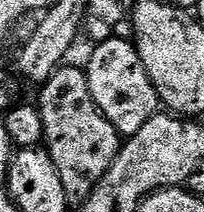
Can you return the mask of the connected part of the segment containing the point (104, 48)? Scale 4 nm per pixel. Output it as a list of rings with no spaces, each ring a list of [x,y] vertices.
[[[114,36],[94,47],[91,59],[85,63],[87,83],[91,99],[95,106],[113,124],[113,128],[121,136],[130,136],[141,132],[145,124],[157,113],[161,103],[153,88],[153,80],[149,80],[149,72],[145,72],[145,64],[139,55],[134,41],[119,39]]]

